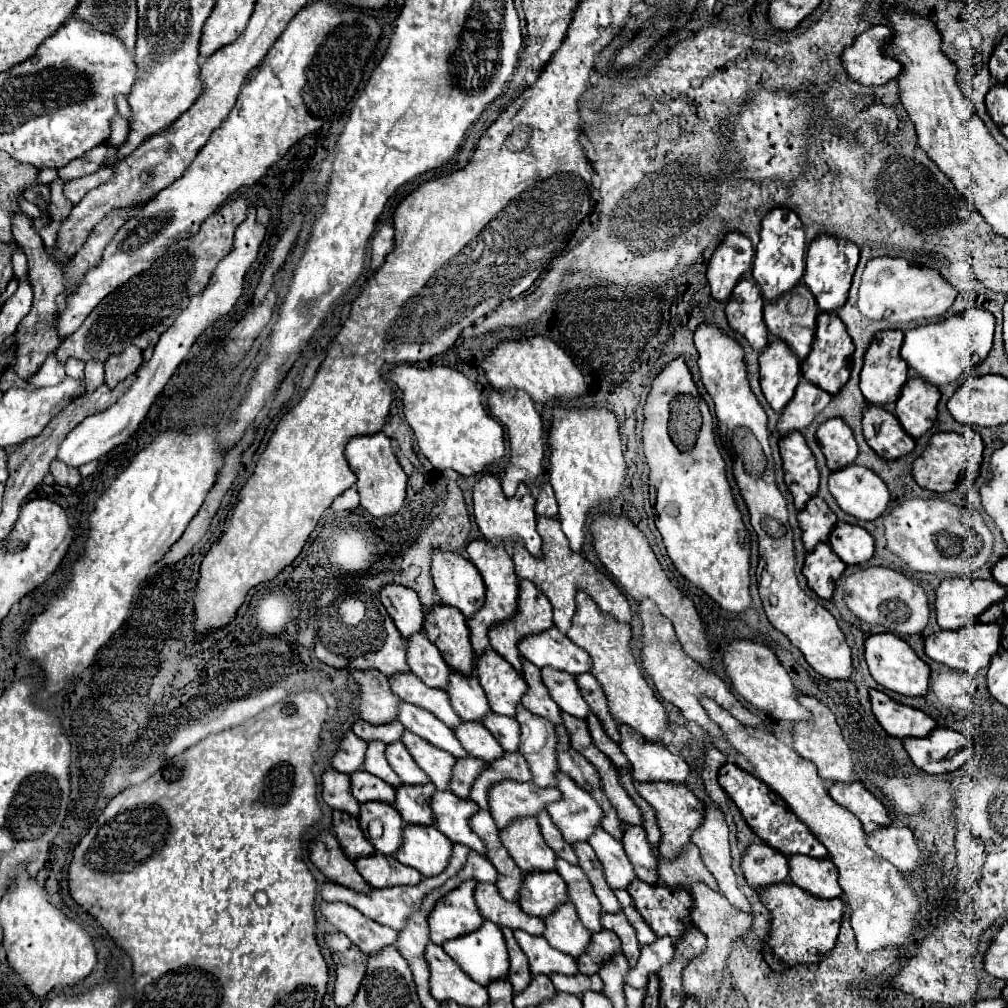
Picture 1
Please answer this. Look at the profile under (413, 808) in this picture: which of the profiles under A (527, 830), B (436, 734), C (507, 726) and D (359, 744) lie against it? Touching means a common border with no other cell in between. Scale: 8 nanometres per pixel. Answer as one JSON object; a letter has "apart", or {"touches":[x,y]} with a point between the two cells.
{"A":"apart","B":"apart","C":"apart","D":"apart"}

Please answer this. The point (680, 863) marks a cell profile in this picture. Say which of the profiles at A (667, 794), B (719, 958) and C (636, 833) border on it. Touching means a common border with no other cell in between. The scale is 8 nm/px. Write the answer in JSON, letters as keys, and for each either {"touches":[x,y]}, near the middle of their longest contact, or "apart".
{"A":{"touches":[674,856]},"B":{"touches":[705,884]},"C":{"touches":[657,862]}}

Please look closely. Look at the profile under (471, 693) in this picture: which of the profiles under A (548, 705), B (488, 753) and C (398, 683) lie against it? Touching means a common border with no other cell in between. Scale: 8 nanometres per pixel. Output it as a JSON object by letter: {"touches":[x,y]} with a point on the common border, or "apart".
{"A":"apart","B":{"touches":[471,721]},"C":{"touches":[451,705]}}

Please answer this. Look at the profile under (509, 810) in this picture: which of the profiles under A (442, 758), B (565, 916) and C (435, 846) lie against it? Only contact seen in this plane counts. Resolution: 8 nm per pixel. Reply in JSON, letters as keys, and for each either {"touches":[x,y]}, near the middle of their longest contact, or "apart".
{"A":"apart","B":"apart","C":"apart"}

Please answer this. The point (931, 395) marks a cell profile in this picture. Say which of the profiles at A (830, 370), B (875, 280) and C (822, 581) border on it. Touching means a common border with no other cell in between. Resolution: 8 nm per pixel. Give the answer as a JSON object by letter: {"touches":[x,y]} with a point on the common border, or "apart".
{"A":"apart","B":"apart","C":"apart"}

